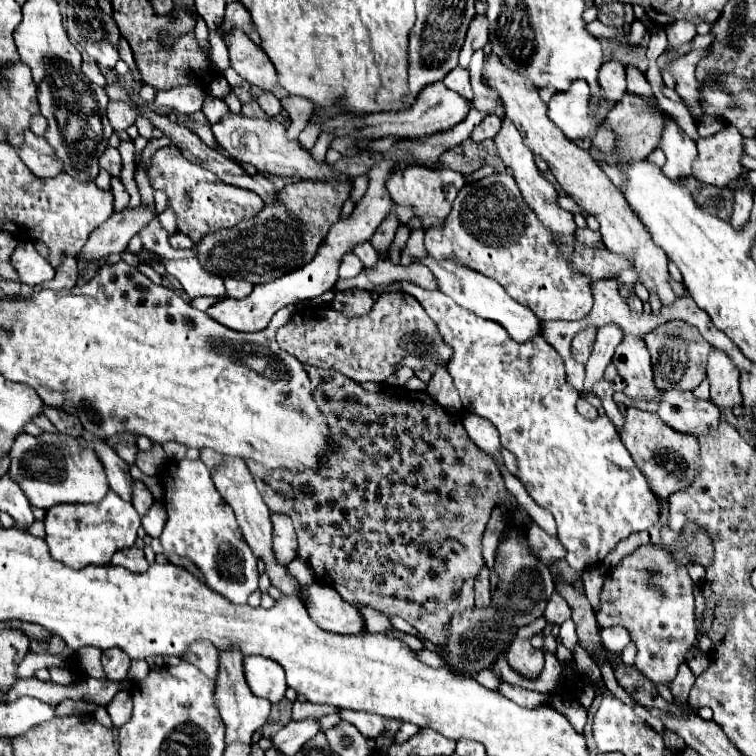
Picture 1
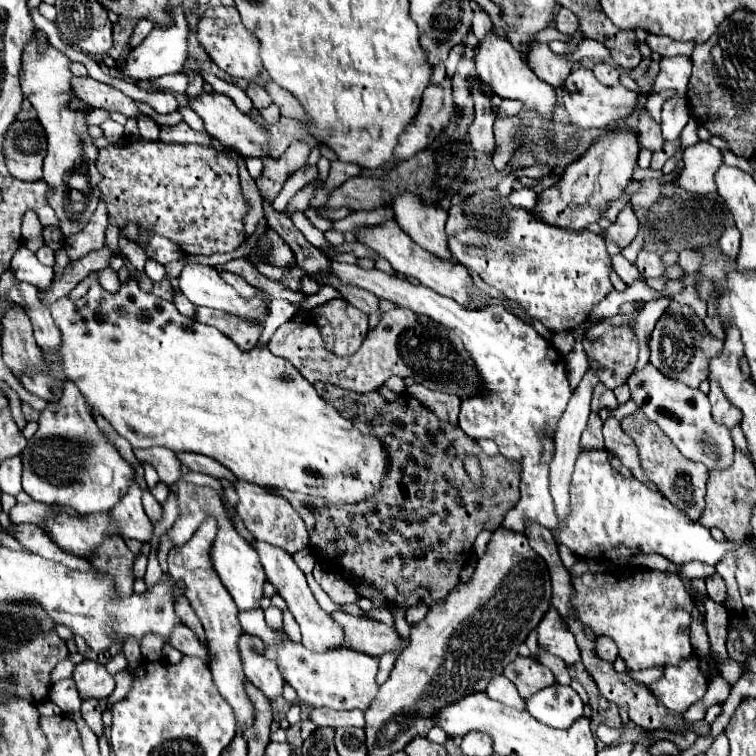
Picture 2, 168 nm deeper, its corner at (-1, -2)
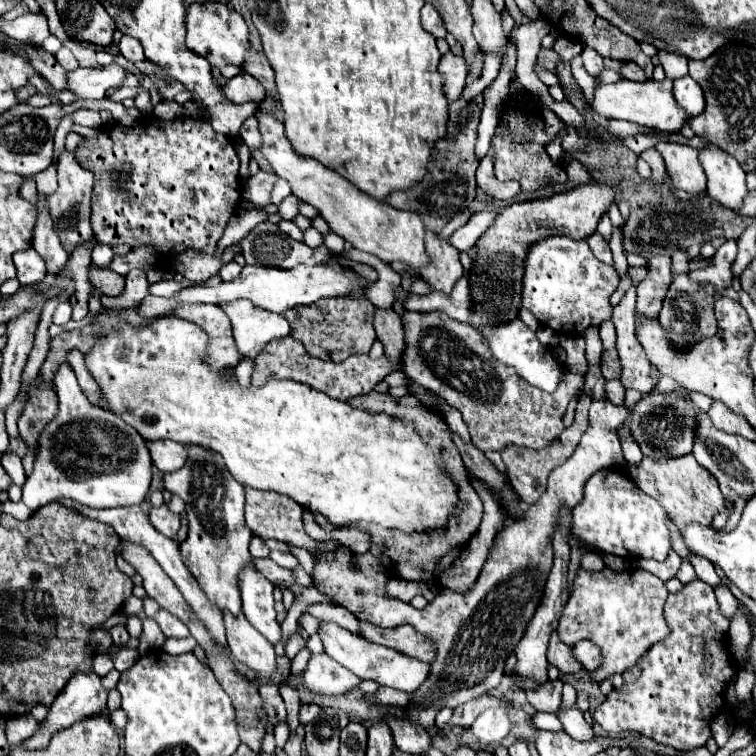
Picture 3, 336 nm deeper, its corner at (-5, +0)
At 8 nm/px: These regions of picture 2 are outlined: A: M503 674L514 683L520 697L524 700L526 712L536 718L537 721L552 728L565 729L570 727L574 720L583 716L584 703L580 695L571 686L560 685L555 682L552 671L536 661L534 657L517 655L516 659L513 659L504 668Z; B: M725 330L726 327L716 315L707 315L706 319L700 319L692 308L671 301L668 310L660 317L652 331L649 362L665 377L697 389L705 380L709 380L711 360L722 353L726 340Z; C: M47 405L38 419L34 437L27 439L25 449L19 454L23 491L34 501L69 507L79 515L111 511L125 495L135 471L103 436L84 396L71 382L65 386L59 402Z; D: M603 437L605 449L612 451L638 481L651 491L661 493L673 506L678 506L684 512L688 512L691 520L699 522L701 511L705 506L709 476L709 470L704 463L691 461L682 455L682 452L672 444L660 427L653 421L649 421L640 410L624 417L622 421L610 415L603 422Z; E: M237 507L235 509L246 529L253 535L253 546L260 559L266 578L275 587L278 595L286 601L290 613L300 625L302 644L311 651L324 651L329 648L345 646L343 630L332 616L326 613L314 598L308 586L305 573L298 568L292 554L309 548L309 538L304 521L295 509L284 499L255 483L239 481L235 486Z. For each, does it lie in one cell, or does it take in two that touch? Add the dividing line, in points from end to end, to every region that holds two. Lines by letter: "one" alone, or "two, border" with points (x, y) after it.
A: two, border (555, 683), (537, 690), (524, 700)
B: two, border (703, 319), (701, 321), (703, 325), (723, 342)
C: one
D: two, border (620, 421), (623, 431), (635, 444), (639, 463), (644, 474), (659, 491)
E: two, border (254, 540), (269, 542), (291, 554)

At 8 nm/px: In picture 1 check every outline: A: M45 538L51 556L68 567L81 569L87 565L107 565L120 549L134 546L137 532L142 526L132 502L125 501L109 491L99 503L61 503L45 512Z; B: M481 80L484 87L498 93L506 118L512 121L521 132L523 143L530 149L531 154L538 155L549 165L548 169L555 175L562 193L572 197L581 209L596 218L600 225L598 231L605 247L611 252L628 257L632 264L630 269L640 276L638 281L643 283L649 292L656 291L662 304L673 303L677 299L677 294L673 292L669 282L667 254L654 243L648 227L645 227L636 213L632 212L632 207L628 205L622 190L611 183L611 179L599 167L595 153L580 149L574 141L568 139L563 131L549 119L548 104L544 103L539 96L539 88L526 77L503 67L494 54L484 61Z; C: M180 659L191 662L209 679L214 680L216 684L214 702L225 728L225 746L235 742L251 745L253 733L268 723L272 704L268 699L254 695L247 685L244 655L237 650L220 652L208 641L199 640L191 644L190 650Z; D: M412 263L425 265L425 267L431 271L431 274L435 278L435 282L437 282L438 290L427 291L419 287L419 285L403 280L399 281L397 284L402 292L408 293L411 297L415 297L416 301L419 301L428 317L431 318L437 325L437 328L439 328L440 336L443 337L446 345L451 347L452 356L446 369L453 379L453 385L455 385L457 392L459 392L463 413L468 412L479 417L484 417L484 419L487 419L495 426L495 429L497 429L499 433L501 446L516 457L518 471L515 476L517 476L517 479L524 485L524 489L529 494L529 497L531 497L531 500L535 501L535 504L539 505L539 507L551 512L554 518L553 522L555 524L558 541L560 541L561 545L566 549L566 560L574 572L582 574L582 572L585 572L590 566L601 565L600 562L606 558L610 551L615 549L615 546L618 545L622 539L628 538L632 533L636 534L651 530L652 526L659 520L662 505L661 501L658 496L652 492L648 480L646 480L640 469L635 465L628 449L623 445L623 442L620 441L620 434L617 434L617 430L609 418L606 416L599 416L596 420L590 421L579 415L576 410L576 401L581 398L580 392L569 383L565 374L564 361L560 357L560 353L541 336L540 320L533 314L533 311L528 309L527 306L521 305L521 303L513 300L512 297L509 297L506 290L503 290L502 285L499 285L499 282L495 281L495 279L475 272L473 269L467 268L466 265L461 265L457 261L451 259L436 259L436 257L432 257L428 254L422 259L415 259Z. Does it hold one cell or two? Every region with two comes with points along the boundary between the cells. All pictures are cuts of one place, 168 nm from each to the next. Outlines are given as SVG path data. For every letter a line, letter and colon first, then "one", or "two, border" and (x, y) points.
A: one
B: one
C: two, border (219, 651), (217, 653), (217, 676), (214, 680)
D: two, border (438, 291), (442, 291), (471, 312), (498, 322), (519, 342), (540, 335)

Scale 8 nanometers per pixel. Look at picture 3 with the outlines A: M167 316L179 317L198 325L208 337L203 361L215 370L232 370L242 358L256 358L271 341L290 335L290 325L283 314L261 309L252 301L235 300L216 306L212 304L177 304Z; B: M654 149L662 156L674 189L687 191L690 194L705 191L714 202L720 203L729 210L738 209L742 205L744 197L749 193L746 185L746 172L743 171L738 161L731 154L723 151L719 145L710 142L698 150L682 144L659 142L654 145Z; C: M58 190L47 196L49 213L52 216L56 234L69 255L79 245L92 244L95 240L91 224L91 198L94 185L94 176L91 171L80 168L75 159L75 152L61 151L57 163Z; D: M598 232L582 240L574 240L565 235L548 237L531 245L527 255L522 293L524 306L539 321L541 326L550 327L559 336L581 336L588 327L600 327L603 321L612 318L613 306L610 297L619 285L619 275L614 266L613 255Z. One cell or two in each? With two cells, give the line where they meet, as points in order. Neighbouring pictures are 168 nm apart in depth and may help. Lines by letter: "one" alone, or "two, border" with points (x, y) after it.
A: two, border (221, 306), (221, 310), (230, 322), (234, 344), (242, 357)
B: two, border (698, 150), (697, 158), (706, 180), (705, 192)
C: one
D: two, border (585, 240), (588, 248), (598, 259), (612, 266)

